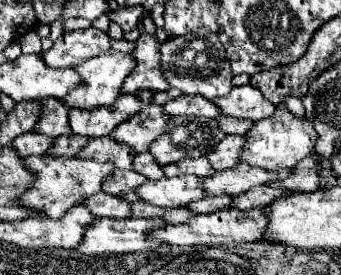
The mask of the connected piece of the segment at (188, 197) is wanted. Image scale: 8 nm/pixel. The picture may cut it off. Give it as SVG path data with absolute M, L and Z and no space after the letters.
M193 174L177 176L177 178L147 180L141 188L137 188L137 192L145 202L153 206L163 206L163 208L187 206L207 196L207 192L203 192L201 178Z

